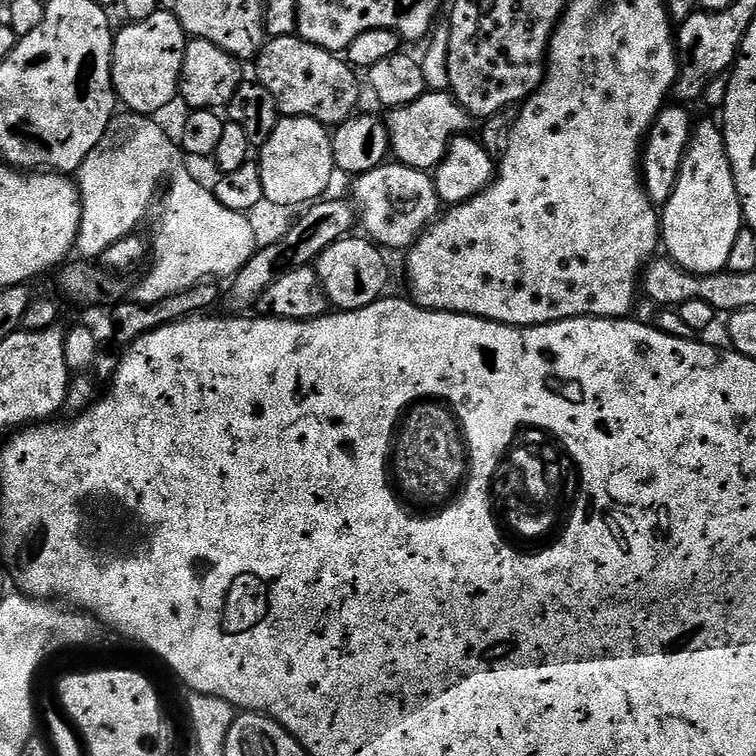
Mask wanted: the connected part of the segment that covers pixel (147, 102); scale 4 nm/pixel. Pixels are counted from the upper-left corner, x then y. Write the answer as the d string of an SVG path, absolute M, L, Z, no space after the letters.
M157 10L150 14L150 18L133 20L125 23L125 28L115 33L112 41L112 89L116 92L117 101L124 104L129 113L155 117L155 112L160 112L173 99L177 99L180 90L180 75L182 74L182 58L186 54L186 46L189 42L189 35L174 18L174 14Z

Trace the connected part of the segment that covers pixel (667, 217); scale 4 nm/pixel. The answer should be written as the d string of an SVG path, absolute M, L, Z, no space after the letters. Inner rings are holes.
M704 120L695 125L688 143L682 166L678 170L678 182L674 194L662 206L660 231L662 248L665 248L667 259L672 260L679 268L692 272L696 276L712 276L715 272L725 271L730 262L730 249L738 239L740 229L745 227L744 211L738 198L738 190L732 173L732 163L726 154L724 130L719 123Z

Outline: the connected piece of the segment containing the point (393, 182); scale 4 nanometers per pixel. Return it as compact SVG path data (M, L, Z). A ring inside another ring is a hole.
M385 162L379 168L355 177L352 192L356 195L358 220L366 231L367 239L381 249L407 250L416 243L425 228L441 215L442 205L431 175L418 168L407 168L399 162Z

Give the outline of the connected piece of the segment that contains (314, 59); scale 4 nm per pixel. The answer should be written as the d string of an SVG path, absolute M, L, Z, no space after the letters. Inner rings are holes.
M298 34L271 37L255 57L255 64L255 79L270 90L281 117L309 116L325 126L335 126L349 120L357 111L360 88L352 65L337 53L306 42Z

